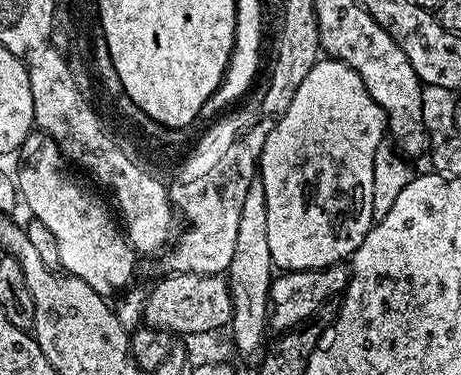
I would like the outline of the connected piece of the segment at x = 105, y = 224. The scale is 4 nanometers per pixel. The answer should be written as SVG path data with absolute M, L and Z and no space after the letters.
M30 142L23 144L22 150L26 153L27 164L34 166L39 162L39 166L32 167L30 174L17 175L16 181L21 201L24 206L26 202L27 208L31 210L29 213L38 218L40 224L45 224L52 231L52 236L56 236L56 248L58 249L58 261L61 269L74 278L84 280L84 284L88 284L88 288L92 288L96 293L111 296L110 294L124 289L133 280L136 251L126 239L111 207L109 205L106 207L96 195L89 194L68 171L61 170L62 162L64 163L64 155L61 150L49 149L42 151L37 150Z

